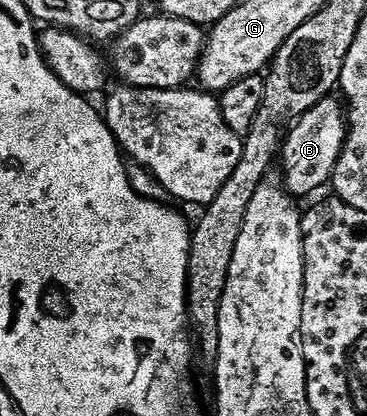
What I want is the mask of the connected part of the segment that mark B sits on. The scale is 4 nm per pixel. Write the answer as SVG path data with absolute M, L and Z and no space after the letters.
M332 94L323 96L318 102L314 102L314 106L310 106L310 110L291 121L290 127L283 133L278 156L279 159L284 159L282 183L293 197L301 198L307 192L312 192L323 184L325 187L329 183L332 166L344 144L345 131L345 105Z

